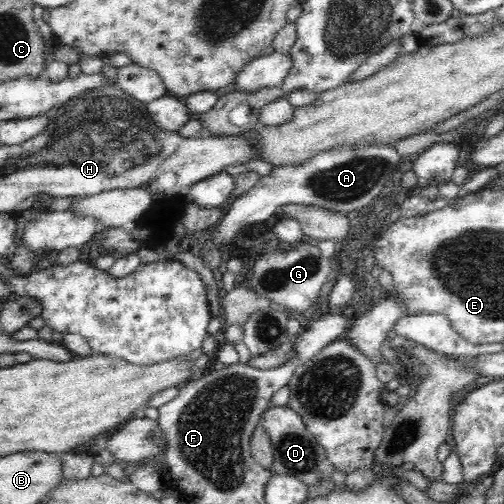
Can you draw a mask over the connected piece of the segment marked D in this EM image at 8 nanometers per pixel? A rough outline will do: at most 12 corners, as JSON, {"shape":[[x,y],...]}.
{"shape":[[272,406],[261,425],[273,472],[308,487],[334,467],[292,408]]}

